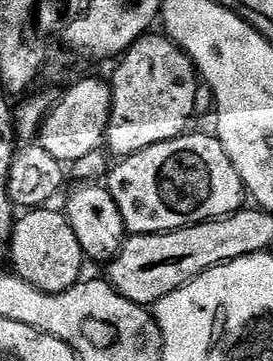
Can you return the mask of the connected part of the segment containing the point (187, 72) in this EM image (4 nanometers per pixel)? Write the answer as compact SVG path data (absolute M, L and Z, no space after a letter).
M155 35L142 36L132 48L128 48L116 63L120 64L115 68L115 77L110 77L111 117L107 127L105 148L112 157L126 158L149 146L157 146L161 142L169 142L184 135L188 131L187 123L195 112L195 99L199 96L199 88L201 89L195 65L186 52L167 39L166 35Z

